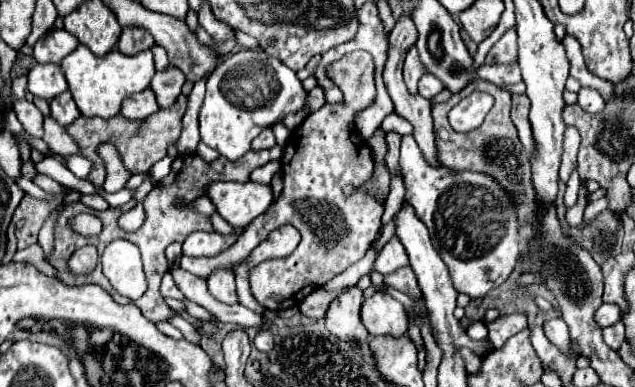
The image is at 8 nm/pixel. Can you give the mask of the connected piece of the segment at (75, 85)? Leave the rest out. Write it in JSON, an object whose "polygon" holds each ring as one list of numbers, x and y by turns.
{"polygon":[[79,45,67,59,61,61,61,69,67,77,71,95,85,117,103,117,111,119,121,111,121,103,125,97,139,93,149,87,151,77,155,73,151,51,141,51,137,55,123,55,117,49,109,51,103,57,93,55,85,45]]}

